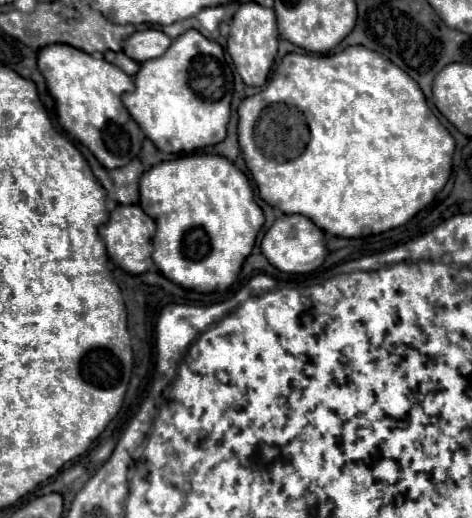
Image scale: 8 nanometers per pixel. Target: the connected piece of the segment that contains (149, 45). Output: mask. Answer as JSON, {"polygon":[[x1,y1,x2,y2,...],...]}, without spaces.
{"polygon":[[143,30,143,32,135,32,123,42,123,52,137,62,145,62,161,56,169,46,171,46,171,38,161,30]]}

